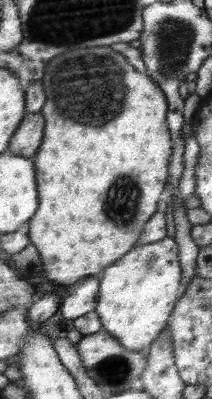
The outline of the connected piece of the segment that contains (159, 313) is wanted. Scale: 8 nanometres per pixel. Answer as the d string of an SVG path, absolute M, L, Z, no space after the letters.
M174 237L144 244L126 252L103 269L101 298L94 312L101 317L102 331L131 352L146 350L166 330L170 315L181 299L182 265Z

